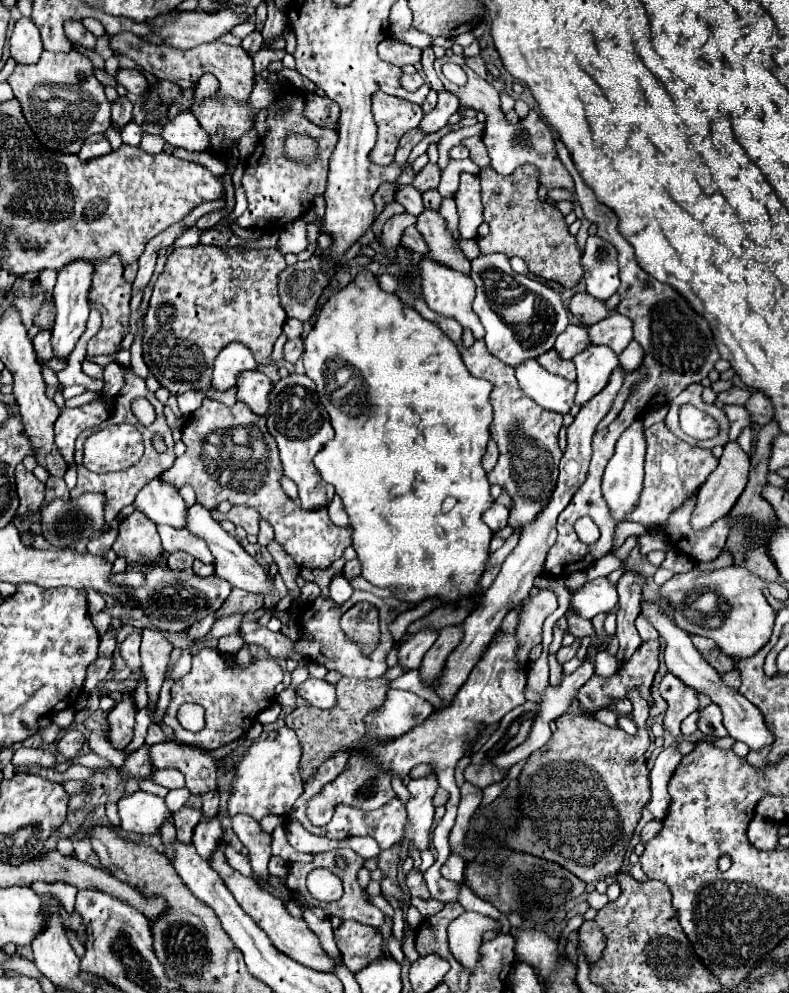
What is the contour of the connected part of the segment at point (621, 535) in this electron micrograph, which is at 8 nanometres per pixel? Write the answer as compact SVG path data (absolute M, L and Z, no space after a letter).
M622 522L622 524L618 524L618 526L616 526L616 532L614 532L612 552L618 550L618 548L624 544L624 540L626 540L628 536L636 536L638 532L644 532L644 530L646 530L644 526L640 526L640 524L632 524L632 522Z

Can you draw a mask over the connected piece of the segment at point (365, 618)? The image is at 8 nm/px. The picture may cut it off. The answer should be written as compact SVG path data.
M358 602L354 604L340 620L342 630L358 642L364 654L370 654L378 640L380 640L380 630L378 630L378 610L368 604L368 602Z

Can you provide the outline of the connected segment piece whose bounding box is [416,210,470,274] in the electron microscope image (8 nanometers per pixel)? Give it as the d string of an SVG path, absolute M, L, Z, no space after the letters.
M424 210L416 222L416 228L422 232L424 240L430 246L430 256L434 262L444 264L452 270L470 274L470 260L464 256L460 246L454 242L452 234L446 228L444 218L434 210Z

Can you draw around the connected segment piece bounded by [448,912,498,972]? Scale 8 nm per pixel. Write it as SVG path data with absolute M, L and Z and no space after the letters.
M464 912L448 926L450 952L460 964L464 964L470 972L474 972L476 960L480 956L478 950L482 944L482 934L492 932L496 926L498 922L488 916L476 912Z

